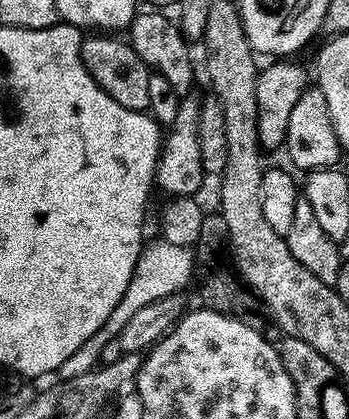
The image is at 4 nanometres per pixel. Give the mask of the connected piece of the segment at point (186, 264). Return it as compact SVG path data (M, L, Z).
M157 239L156 241L153 244L150 242L144 246L144 251L139 256L137 267L134 269L133 279L130 280L125 295L122 296L121 302L117 303L113 309L109 319L81 347L73 351L69 359L57 370L60 380L77 378L80 375L91 372L99 365L102 348L105 347L105 344L118 338L129 318L134 316L134 312L141 311L143 307L148 306L149 303L156 302L157 299L182 292L183 288L192 284L197 264L196 258L193 259L192 253L194 252L189 247L178 247L177 244L169 243L162 239Z

